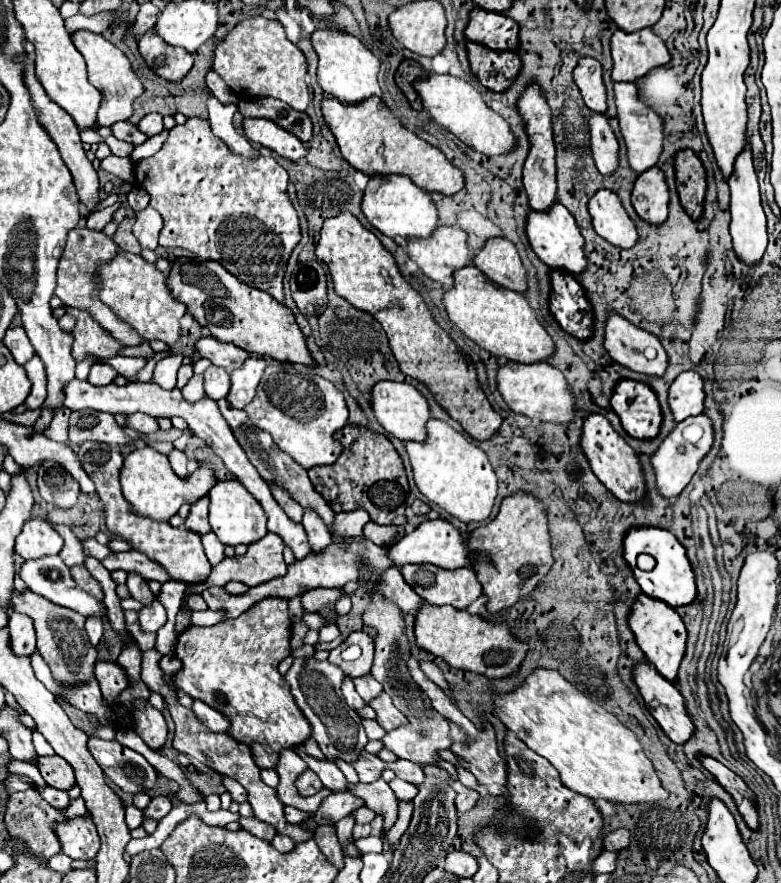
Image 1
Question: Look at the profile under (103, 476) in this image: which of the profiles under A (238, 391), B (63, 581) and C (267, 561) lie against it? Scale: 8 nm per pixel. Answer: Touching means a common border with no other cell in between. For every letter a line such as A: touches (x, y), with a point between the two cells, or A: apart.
A: apart
B: apart
C: touches (203, 580)

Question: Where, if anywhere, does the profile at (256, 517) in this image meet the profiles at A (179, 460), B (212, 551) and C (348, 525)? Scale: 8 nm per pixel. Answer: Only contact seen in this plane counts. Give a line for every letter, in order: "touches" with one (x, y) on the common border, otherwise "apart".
A: apart
B: touches (218, 538)
C: apart

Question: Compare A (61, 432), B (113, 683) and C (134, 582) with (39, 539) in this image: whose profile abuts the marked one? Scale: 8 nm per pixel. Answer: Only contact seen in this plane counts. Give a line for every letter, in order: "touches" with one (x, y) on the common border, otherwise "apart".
A: apart
B: apart
C: apart

